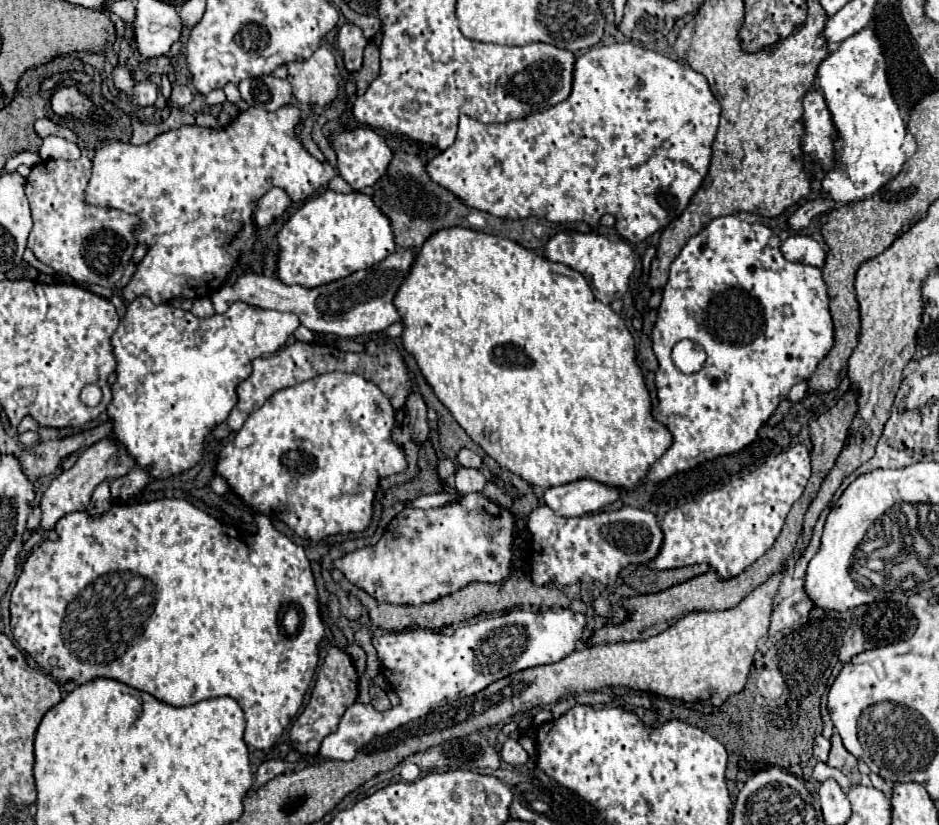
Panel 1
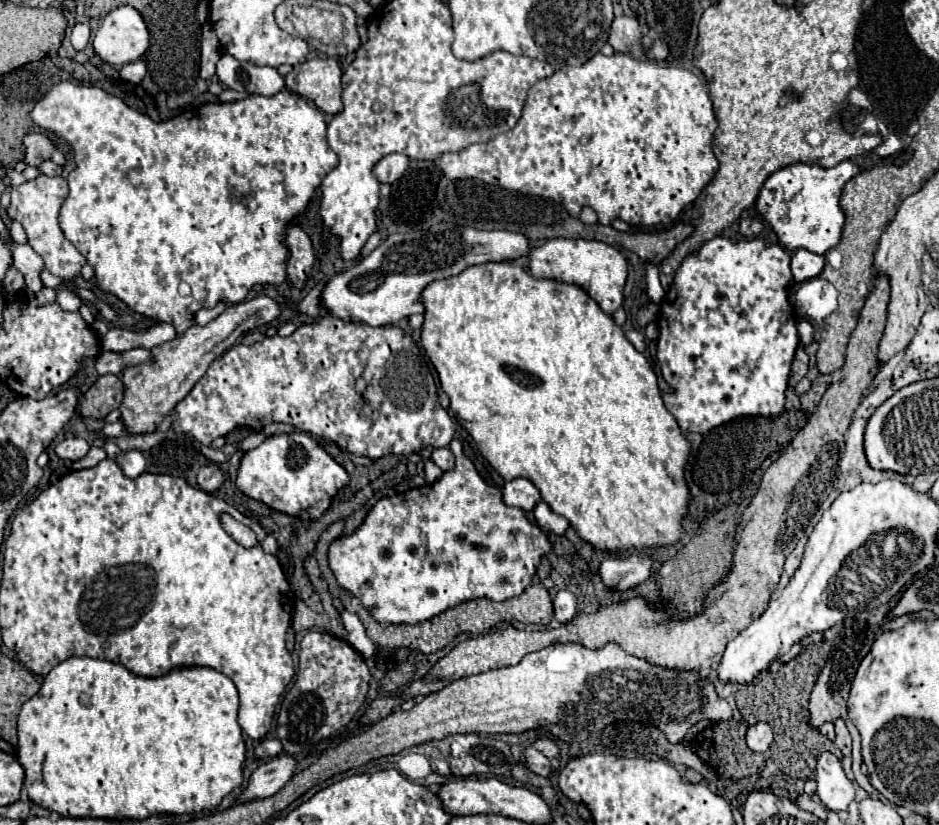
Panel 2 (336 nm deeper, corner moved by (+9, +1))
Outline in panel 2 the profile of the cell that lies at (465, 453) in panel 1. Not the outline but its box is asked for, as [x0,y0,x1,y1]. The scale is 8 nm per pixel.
[172,314,454,460]

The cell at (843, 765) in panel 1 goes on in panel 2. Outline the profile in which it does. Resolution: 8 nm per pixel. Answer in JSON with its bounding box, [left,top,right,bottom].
[834,720,852,758]

